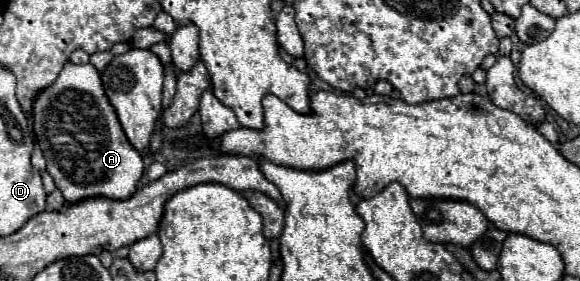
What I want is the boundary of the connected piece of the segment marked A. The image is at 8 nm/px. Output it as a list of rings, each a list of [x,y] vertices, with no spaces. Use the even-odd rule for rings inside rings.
[[[68,60],[58,80],[34,98],[32,120],[38,146],[46,158],[46,172],[54,178],[66,202],[80,202],[92,196],[126,200],[134,194],[144,174],[144,162],[140,152],[128,142],[92,64],[72,64]],[[68,104],[78,110],[68,110]]]

